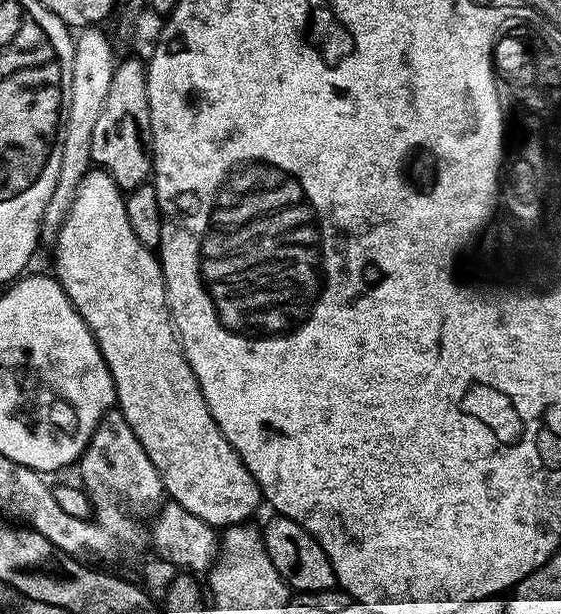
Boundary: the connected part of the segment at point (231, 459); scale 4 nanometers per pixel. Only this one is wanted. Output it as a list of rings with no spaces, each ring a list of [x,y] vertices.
[[[98,167],[88,171],[81,179],[71,206],[62,214],[61,221],[63,226],[55,237],[53,276],[95,336],[95,346],[115,384],[118,412],[158,471],[166,496],[189,515],[212,527],[250,522],[251,512],[261,505],[259,486],[252,481],[247,468],[215,426],[215,420],[207,410],[203,393],[183,357],[171,324],[160,258],[152,250],[144,248],[133,235],[127,219],[127,202],[119,186]]]

